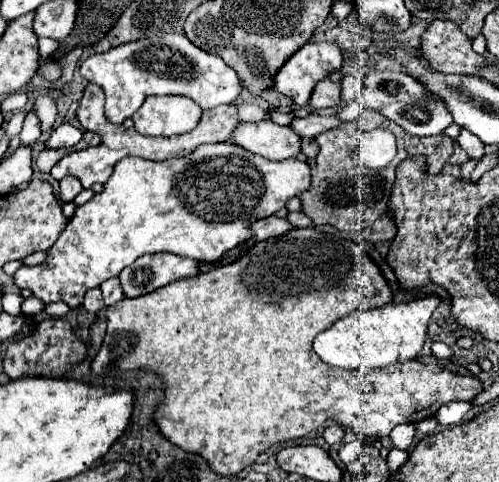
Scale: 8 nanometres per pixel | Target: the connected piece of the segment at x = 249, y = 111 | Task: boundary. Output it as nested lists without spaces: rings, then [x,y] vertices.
[[[241,104],[239,106],[239,116],[243,118],[243,122],[247,122],[247,120],[267,120],[269,118],[269,110],[267,108],[261,108],[261,106],[257,106],[257,104]]]

